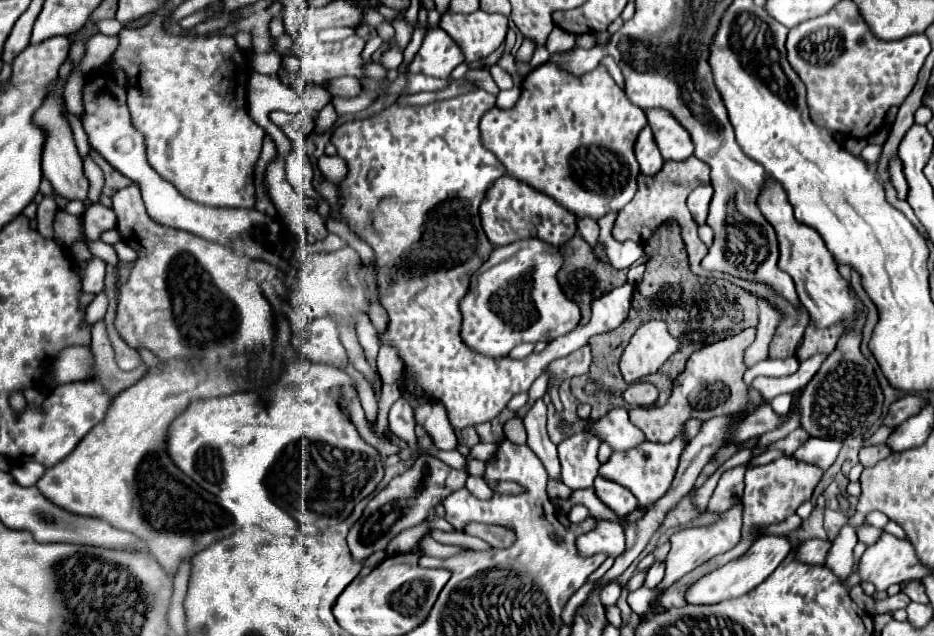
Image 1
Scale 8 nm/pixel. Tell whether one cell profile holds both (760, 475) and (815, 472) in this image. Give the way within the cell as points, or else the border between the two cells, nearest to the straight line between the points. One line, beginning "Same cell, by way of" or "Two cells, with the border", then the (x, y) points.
Same cell, by way of (763, 471)

